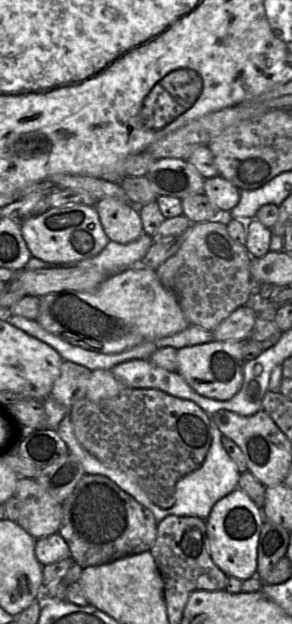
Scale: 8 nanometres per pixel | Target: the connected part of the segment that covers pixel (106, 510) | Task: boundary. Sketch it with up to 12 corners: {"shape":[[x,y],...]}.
{"shape":[[85,474],[58,533],[84,569],[150,551],[157,522],[111,479]]}

